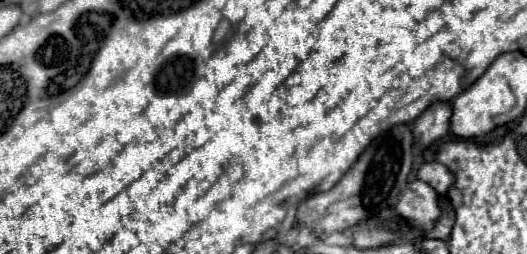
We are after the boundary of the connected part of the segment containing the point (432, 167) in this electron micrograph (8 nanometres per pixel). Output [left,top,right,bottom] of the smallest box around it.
[417,163,455,197]

